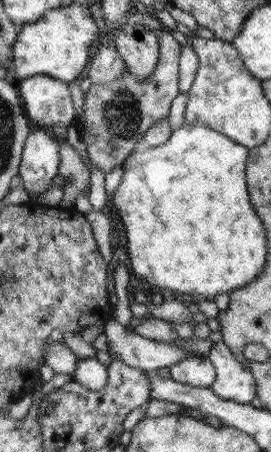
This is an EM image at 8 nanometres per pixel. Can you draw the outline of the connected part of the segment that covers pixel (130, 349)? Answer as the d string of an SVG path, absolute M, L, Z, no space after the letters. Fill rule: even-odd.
M115 319L106 321L103 330L110 356L120 358L134 368L157 371L164 367L170 368L184 358L195 356L176 342L158 342L135 334L131 326L122 326Z

